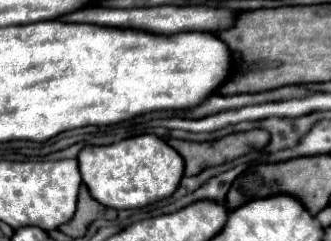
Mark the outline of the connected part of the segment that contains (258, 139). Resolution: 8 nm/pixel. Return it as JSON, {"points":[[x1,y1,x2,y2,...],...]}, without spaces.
{"points":[[252,129,244,133,230,133,222,139,196,143,182,139,168,139,168,143,184,157,186,169,184,175,196,175,206,167,222,165,226,161,234,161,246,155,250,149,262,149,270,141,270,133,264,129]]}

